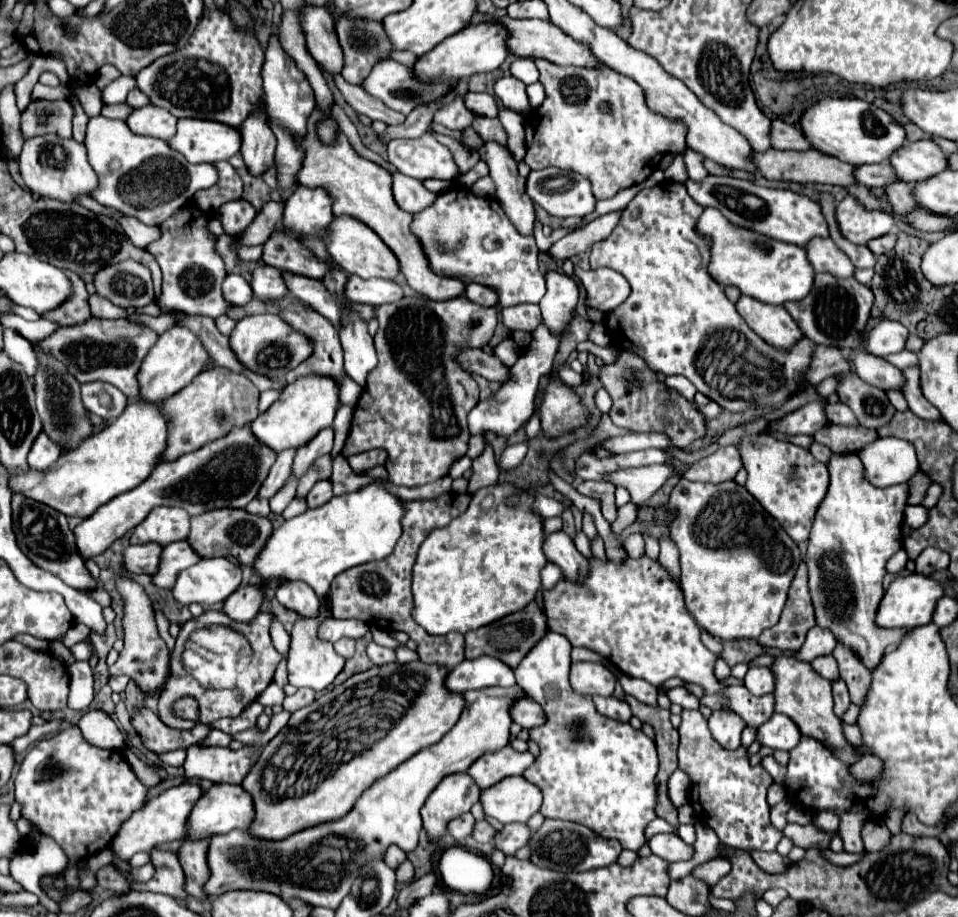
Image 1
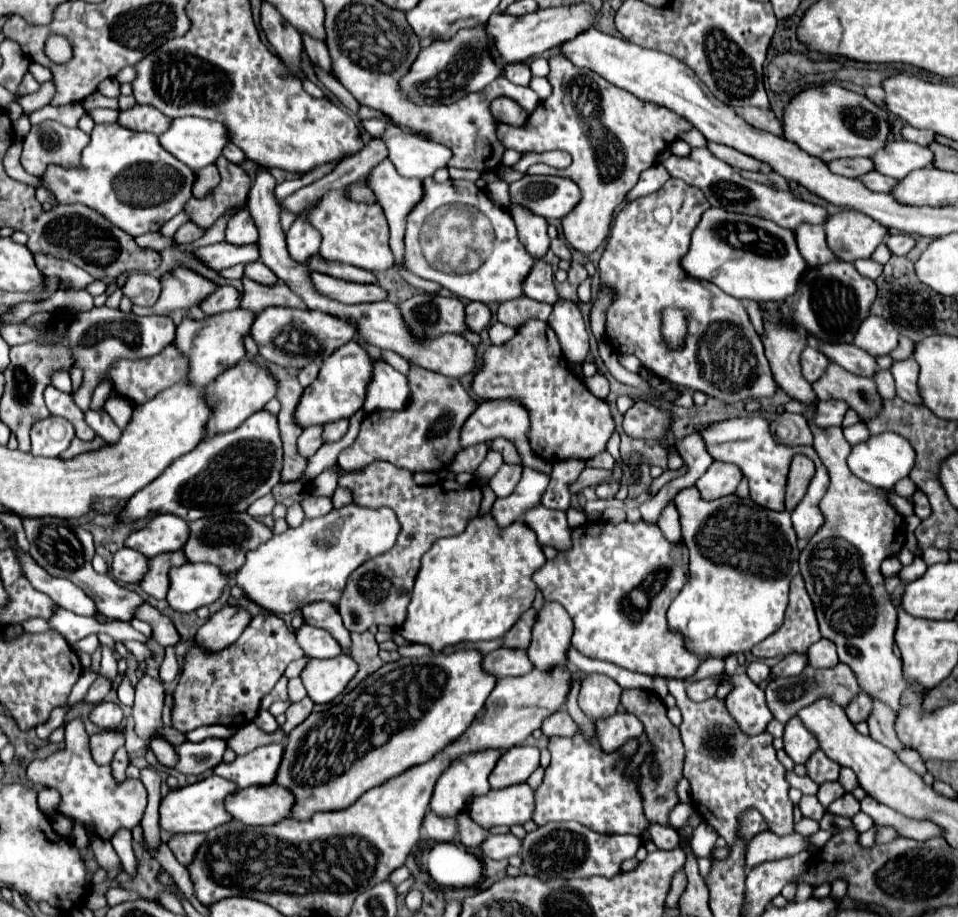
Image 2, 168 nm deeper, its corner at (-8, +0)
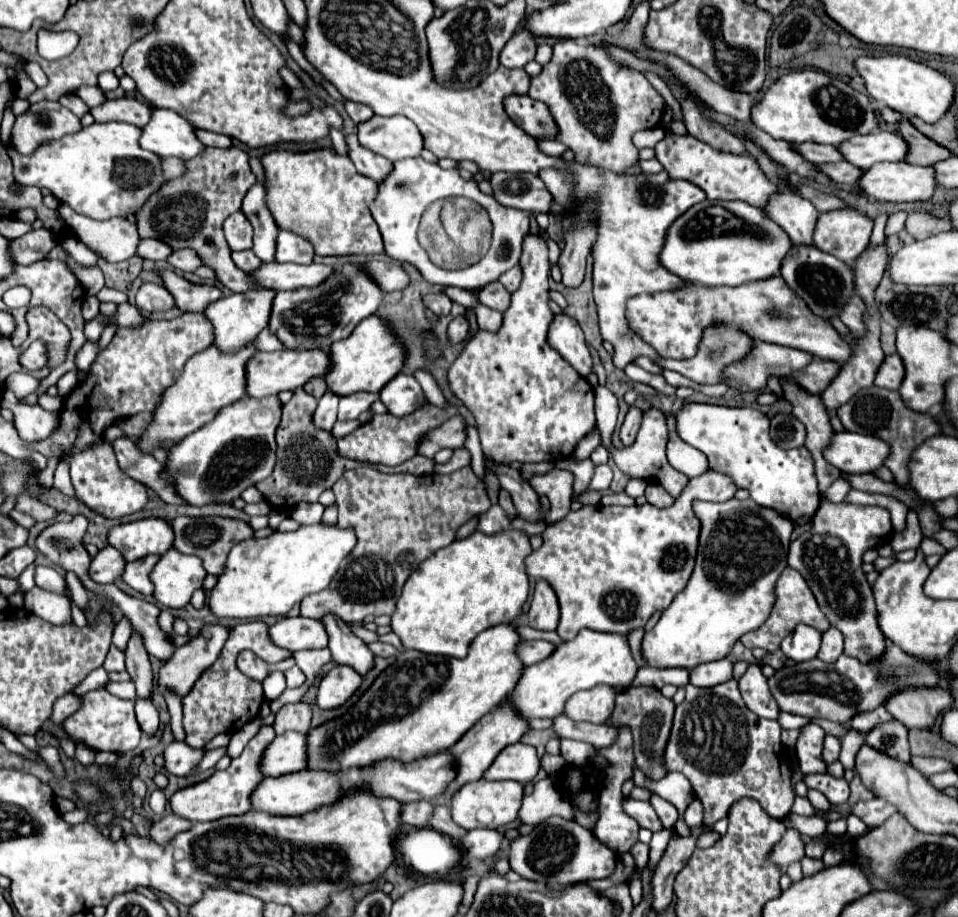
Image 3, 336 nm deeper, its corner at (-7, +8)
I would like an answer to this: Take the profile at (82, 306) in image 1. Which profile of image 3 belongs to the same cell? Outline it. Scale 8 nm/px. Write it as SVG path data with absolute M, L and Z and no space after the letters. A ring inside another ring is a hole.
M37 229L9 243L9 253L15 263L31 265L35 261L45 259L53 245L55 245L53 235L47 229Z

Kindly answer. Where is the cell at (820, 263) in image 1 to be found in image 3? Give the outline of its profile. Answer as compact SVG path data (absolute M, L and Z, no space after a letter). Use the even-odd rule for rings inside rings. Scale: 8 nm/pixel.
M775 193L761 209L765 211L767 219L775 221L789 235L793 243L811 243L813 225L819 213L807 199L793 193Z

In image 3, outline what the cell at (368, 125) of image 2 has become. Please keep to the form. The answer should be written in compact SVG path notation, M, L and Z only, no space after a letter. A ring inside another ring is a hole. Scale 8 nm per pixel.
M345 101L345 111L355 123L363 123L363 121L373 117L373 111L369 107L365 107L361 103L355 103L355 101Z

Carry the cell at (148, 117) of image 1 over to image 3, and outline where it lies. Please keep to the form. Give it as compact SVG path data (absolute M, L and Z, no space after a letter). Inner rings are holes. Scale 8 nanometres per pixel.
M121 97L121 99L105 101L99 107L93 107L91 115L97 123L123 121L123 123L131 123L135 127L145 127L151 117L151 107L139 99Z

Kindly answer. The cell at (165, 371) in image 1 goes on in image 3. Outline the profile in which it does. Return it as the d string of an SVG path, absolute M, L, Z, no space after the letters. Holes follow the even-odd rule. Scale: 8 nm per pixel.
M249 289L247 293L233 293L229 297L221 297L209 309L205 309L205 315L213 323L215 329L215 343L221 351L237 351L245 347L247 343L255 341L255 337L269 325L271 305L277 291L271 289Z

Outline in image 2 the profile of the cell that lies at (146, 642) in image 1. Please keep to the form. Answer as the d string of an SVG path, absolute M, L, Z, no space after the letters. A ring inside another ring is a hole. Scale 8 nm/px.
M98 675L98 679L92 683L92 687L90 687L90 691L88 691L84 701L90 701L90 703L102 701L110 691L112 691L112 679Z

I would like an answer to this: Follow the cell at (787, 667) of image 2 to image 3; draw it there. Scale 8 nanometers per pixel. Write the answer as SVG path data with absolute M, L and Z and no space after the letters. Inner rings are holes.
M797 625L793 633L789 633L783 643L781 651L793 661L809 661L817 655L821 645L821 631L809 625Z

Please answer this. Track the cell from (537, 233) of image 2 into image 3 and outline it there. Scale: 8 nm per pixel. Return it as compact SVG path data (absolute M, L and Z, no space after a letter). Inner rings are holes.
M529 235L523 241L521 255L523 281L521 287L511 295L511 305L503 313L499 331L479 329L465 345L461 355L453 361L447 373L451 393L471 411L477 423L479 441L483 455L495 463L539 463L539 461L561 461L567 459L579 439L583 439L595 427L593 411L593 387L583 379L561 355L557 355L547 343L547 329L553 321L549 309L549 259L547 243L543 237Z

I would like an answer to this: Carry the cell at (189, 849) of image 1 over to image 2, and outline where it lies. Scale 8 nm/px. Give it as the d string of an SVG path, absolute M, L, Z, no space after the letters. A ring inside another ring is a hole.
M186 833L182 837L172 835L172 839L168 841L168 847L176 855L176 859L186 867L194 861L194 855L200 849L200 845L204 843L204 839L206 839L206 833Z

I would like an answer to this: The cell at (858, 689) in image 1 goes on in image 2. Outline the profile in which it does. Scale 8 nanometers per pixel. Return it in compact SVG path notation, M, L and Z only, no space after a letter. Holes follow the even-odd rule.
M872 697L872 713L868 717L868 727L870 727L870 737L882 745L886 745L892 751L904 749L894 733L894 711L880 699Z

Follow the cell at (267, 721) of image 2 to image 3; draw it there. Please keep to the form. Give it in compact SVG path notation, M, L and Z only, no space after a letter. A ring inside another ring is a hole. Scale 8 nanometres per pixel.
M261 725L259 733L247 743L247 747L243 749L243 753L231 761L231 765L225 771L215 771L209 779L179 789L173 797L171 797L171 809L173 813L177 813L179 817L185 817L189 821L215 821L221 817L229 817L229 815L245 815L247 811L251 811L251 793L255 791L255 787L265 779L265 775L261 773L261 759L263 753L267 749L267 745L275 739L275 731L271 725Z

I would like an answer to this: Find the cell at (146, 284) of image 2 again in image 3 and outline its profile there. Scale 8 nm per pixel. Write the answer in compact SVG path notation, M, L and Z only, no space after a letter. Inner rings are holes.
M143 283L137 291L137 307L143 313L155 313L155 311L169 311L175 307L173 295L157 283Z

